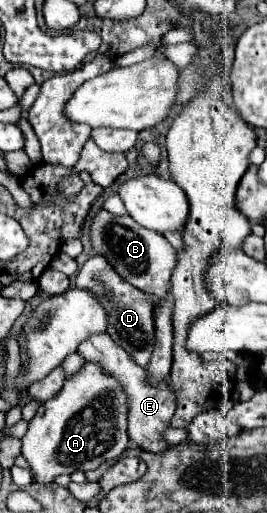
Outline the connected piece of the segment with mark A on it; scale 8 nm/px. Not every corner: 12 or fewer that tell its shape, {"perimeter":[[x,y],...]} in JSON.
{"perimeter":[[85,364],[41,404],[21,454],[35,482],[129,446],[127,398]]}

